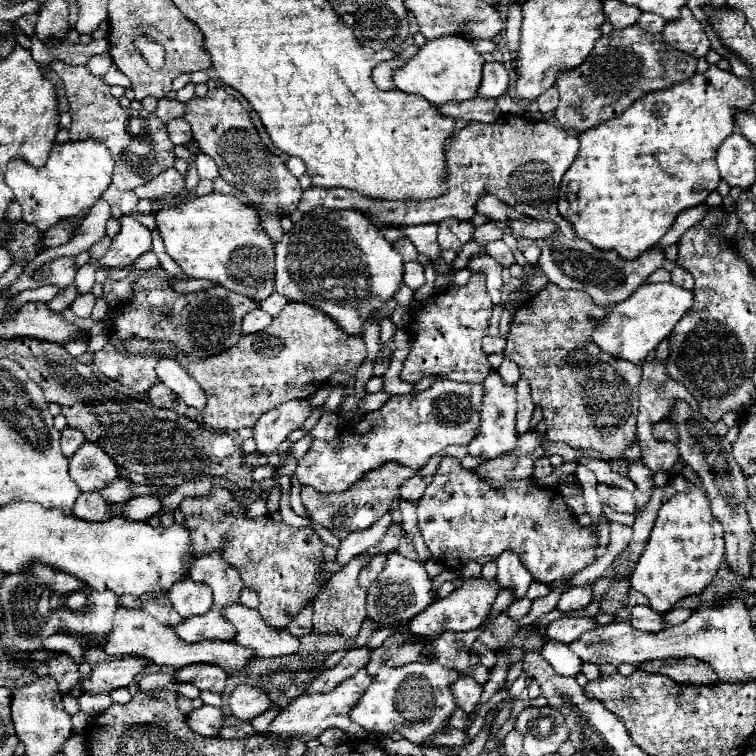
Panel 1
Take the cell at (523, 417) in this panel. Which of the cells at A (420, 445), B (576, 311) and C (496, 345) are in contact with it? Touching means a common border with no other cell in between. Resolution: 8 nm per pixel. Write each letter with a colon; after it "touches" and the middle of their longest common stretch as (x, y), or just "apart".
A: apart
B: touches (530, 389)
C: apart

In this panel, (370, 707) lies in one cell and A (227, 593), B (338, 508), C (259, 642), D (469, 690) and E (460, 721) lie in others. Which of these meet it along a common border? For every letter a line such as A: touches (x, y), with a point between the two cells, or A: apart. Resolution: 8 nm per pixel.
A: apart
B: apart
C: apart
D: touches (451, 691)
E: touches (450, 715)

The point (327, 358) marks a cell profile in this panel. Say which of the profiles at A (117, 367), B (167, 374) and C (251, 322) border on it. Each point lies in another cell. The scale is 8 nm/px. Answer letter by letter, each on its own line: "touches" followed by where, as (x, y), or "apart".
A: touches (135, 353)
B: touches (189, 374)
C: touches (259, 331)

